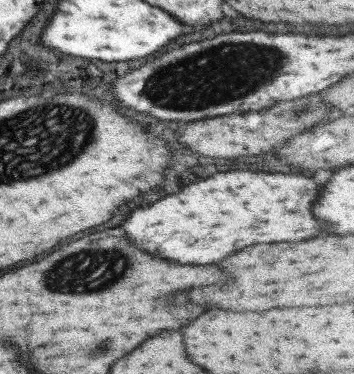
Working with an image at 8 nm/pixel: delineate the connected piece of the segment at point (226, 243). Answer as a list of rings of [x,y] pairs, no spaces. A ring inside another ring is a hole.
[[[228,171],[190,183],[144,209],[132,209],[120,229],[134,247],[152,257],[180,265],[208,265],[254,243],[314,237],[322,229],[310,213],[314,199],[316,183],[300,175]]]

